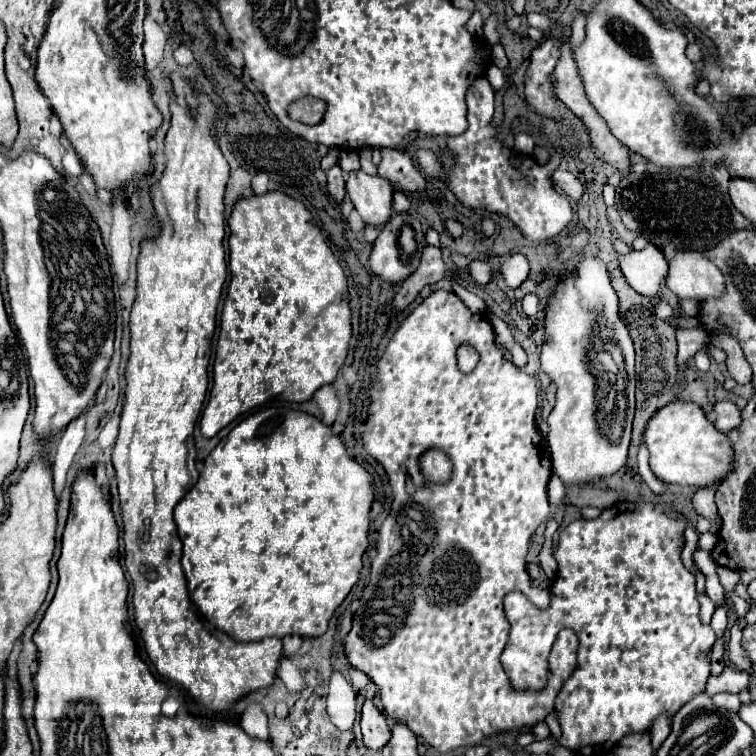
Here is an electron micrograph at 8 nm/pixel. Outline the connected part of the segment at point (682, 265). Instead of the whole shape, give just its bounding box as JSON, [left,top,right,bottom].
[666,248,726,302]

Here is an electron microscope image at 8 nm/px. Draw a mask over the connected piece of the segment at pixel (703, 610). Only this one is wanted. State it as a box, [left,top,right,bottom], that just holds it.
[698,594,714,624]

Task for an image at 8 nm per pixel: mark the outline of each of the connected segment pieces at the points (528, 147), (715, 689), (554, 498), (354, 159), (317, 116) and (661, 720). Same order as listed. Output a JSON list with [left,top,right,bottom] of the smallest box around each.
[[514,132,534,156],[705,666,750,695],[548,474,567,509],[338,150,360,172],[290,98,326,124],[650,716,672,750]]

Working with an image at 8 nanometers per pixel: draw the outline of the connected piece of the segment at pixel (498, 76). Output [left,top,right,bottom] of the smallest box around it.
[486,66,506,90]

